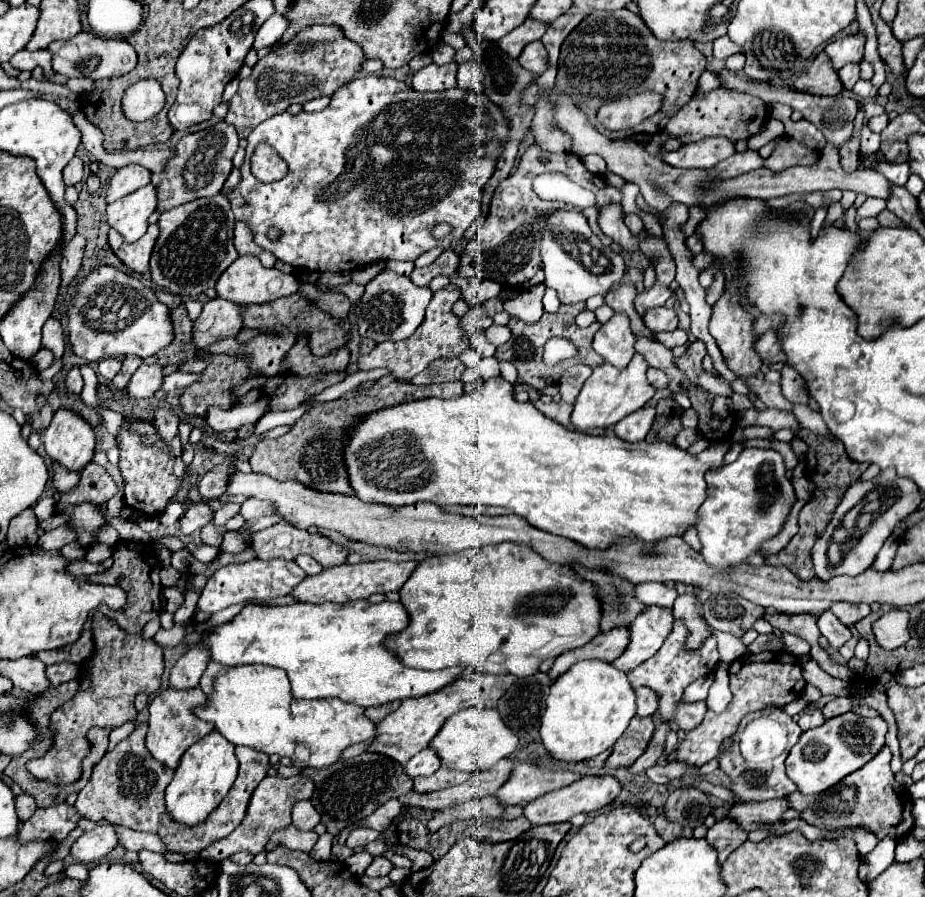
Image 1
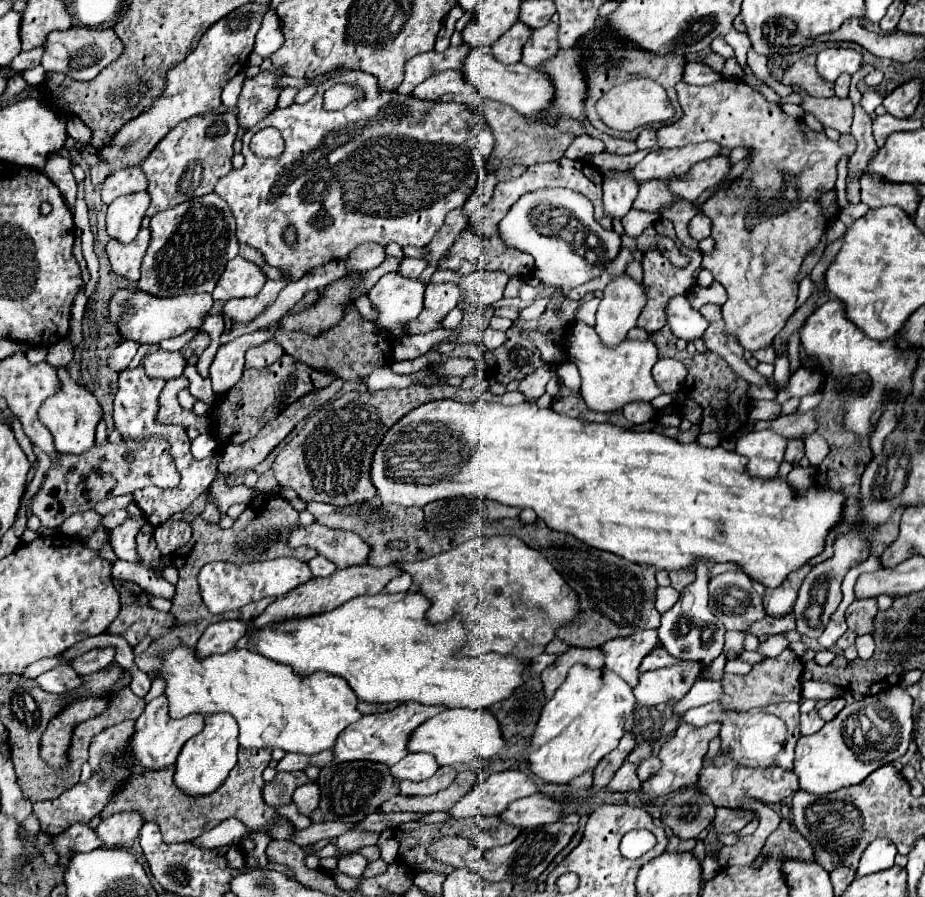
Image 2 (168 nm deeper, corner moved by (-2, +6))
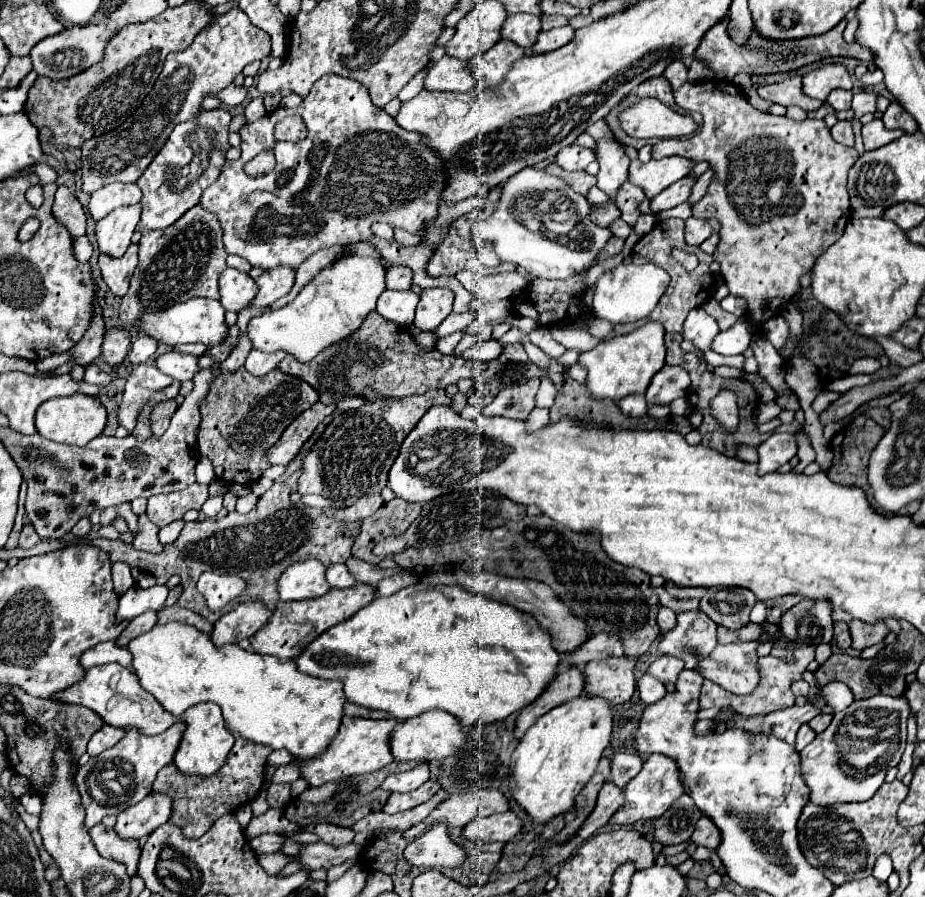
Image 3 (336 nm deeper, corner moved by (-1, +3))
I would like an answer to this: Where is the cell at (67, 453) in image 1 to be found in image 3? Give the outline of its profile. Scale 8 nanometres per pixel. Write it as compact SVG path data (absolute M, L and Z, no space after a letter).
M87 395L49 399L49 401L41 403L41 407L37 409L37 415L35 415L35 427L37 427L39 435L43 435L45 439L51 439L55 443L77 445L77 447L85 447L91 439L101 435L105 423L107 423L105 407L101 405L99 399L93 399Z

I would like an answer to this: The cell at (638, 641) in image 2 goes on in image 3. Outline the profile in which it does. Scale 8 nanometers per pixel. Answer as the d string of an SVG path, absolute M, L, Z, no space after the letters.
M609 657L587 663L583 669L585 677L583 695L603 697L613 707L629 701L635 691L633 667L635 661L627 657Z

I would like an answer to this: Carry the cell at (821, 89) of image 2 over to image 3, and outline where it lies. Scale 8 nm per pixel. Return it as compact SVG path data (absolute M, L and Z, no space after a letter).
M797 75L787 77L783 81L779 81L779 83L773 83L773 85L757 87L757 93L759 93L761 99L767 99L771 103L779 103L783 107L797 105L803 111L815 111L815 109L819 109L823 105L817 99L805 97L805 93L801 89L801 77L797 77Z

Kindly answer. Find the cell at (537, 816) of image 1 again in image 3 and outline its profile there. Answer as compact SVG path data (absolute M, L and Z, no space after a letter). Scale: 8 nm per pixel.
M495 813L489 817L477 817L463 827L463 837L473 843L495 843L509 841L521 831L521 823L515 813Z

